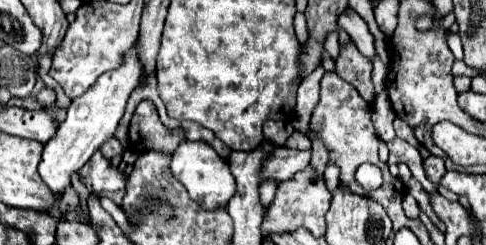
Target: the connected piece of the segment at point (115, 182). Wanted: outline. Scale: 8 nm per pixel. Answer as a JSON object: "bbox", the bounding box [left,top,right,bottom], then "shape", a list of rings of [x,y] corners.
{"bbox":[81,151,125,193],"shape":[[[99,151],[81,167],[81,179],[85,185],[97,193],[101,191],[125,191],[125,173],[117,167],[111,167],[111,161]]]}

